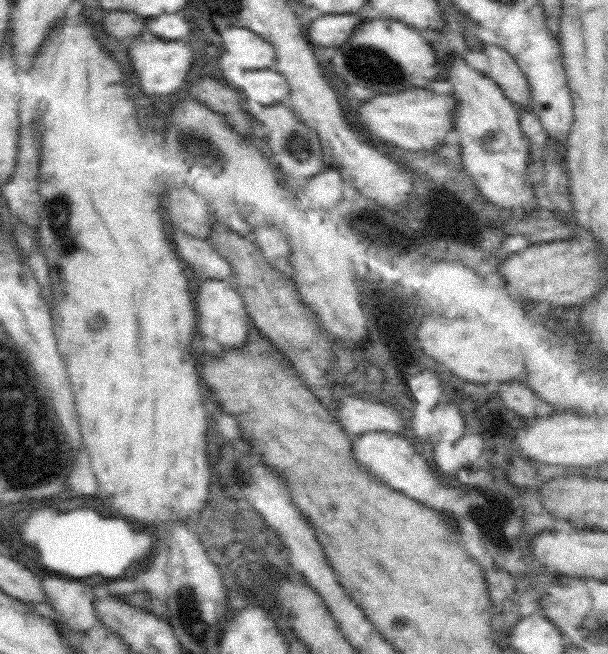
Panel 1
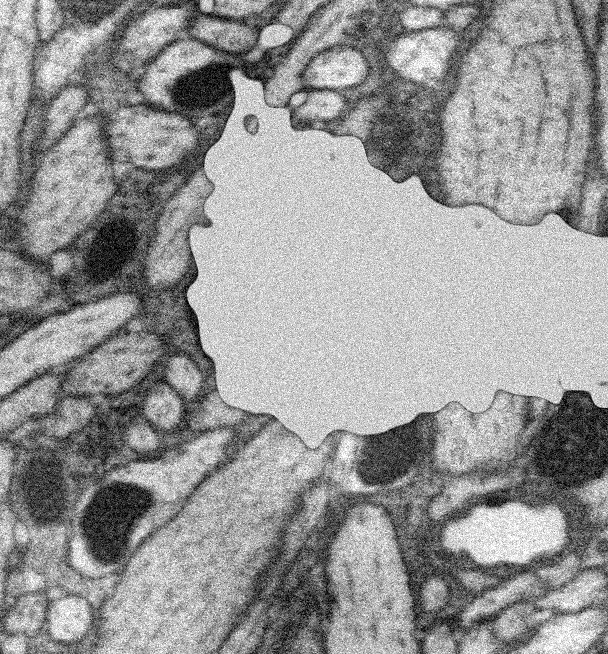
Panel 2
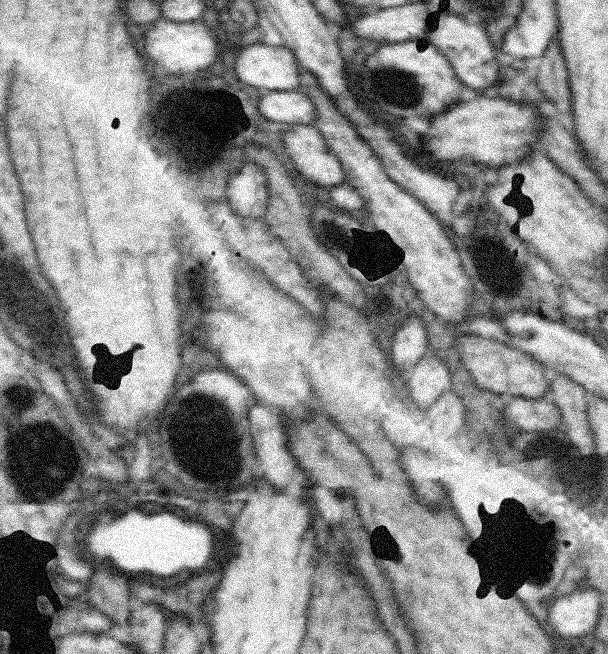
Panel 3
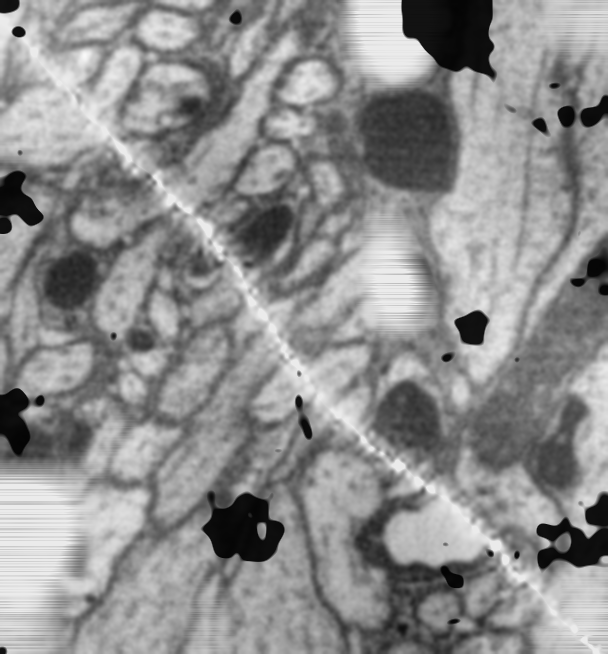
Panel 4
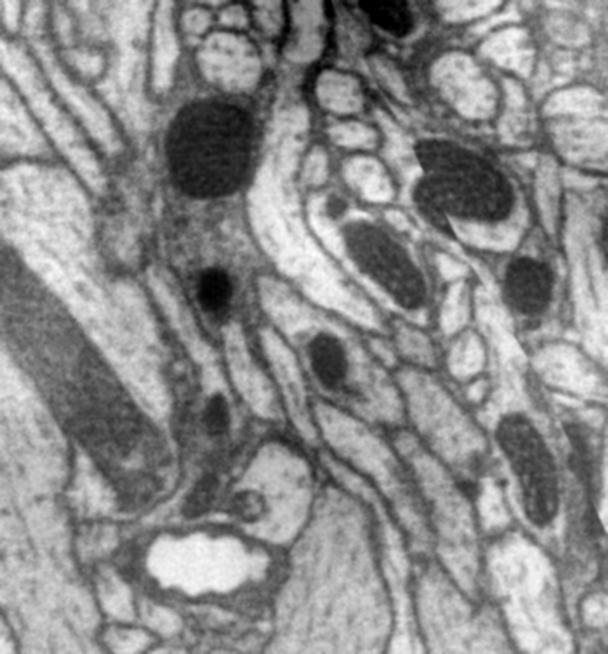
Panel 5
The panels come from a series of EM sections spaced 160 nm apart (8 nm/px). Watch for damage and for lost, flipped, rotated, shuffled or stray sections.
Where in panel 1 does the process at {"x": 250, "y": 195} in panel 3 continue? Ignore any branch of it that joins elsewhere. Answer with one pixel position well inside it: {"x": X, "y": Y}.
{"x": 274, "y": 248}

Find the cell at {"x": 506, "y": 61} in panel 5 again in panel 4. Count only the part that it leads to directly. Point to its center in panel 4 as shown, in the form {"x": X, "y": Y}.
{"x": 75, "y": 67}

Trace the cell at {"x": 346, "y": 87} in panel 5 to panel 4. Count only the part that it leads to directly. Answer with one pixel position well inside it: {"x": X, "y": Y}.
{"x": 308, "y": 82}

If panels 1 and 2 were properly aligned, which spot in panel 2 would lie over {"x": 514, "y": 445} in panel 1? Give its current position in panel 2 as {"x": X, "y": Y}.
{"x": 97, "y": 450}

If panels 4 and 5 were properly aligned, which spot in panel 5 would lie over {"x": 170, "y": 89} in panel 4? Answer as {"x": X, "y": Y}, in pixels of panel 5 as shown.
{"x": 437, "y": 67}

